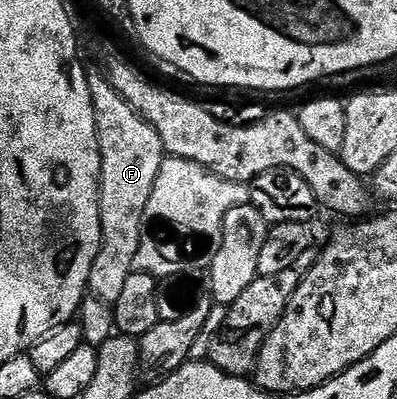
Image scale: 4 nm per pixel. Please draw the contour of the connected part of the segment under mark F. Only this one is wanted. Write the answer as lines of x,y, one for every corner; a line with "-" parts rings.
89,67
87,74
100,147
100,221
104,235
100,253
90,270
88,292
95,299
115,306
126,286
126,278
137,267
136,256
138,260
142,252
140,231
146,223
146,202
154,194
154,182
166,153
154,126
142,119
134,106
110,86
103,71

